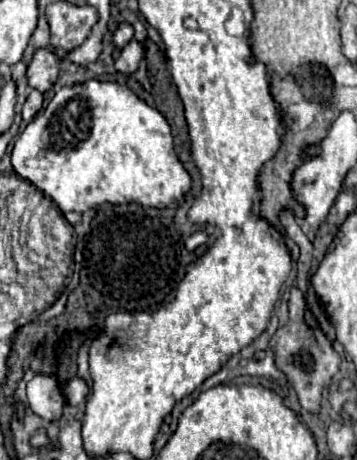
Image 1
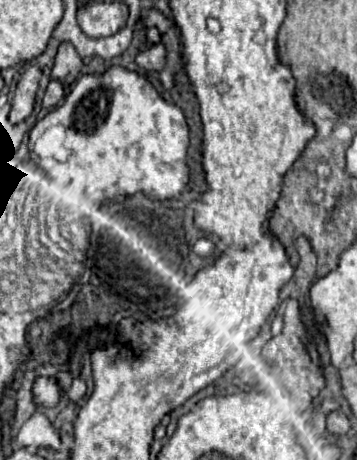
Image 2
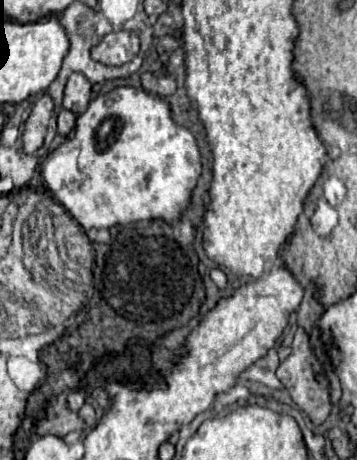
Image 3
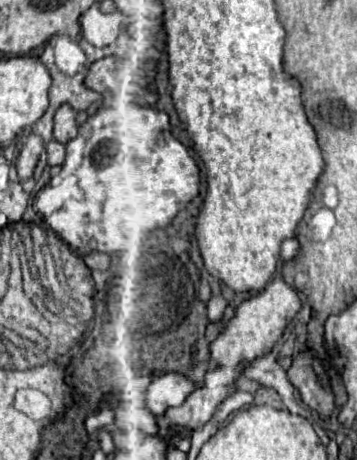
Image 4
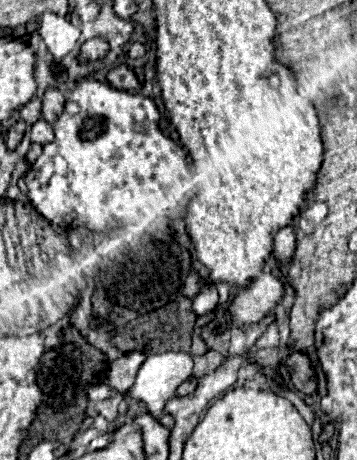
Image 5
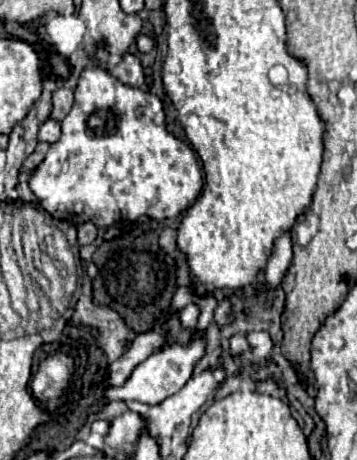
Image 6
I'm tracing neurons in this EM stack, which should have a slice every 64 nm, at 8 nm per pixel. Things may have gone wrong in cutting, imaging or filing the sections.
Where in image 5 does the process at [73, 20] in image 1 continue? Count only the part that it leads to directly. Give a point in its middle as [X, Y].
[94, 49]

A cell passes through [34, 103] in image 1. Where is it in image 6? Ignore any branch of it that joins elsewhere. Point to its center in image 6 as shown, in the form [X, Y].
[51, 132]

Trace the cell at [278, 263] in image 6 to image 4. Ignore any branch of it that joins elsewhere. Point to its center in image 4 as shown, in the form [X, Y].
[291, 247]

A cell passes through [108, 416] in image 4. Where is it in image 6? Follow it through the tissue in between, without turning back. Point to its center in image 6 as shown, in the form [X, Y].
[164, 374]

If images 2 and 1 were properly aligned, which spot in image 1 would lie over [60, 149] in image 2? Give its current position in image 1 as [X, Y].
[47, 160]

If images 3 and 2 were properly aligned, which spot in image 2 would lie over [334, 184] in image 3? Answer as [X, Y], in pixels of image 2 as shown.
[324, 161]

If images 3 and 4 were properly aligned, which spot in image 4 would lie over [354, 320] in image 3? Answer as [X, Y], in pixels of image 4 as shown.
[356, 319]

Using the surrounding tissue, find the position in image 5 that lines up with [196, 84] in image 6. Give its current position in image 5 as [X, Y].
[190, 87]

